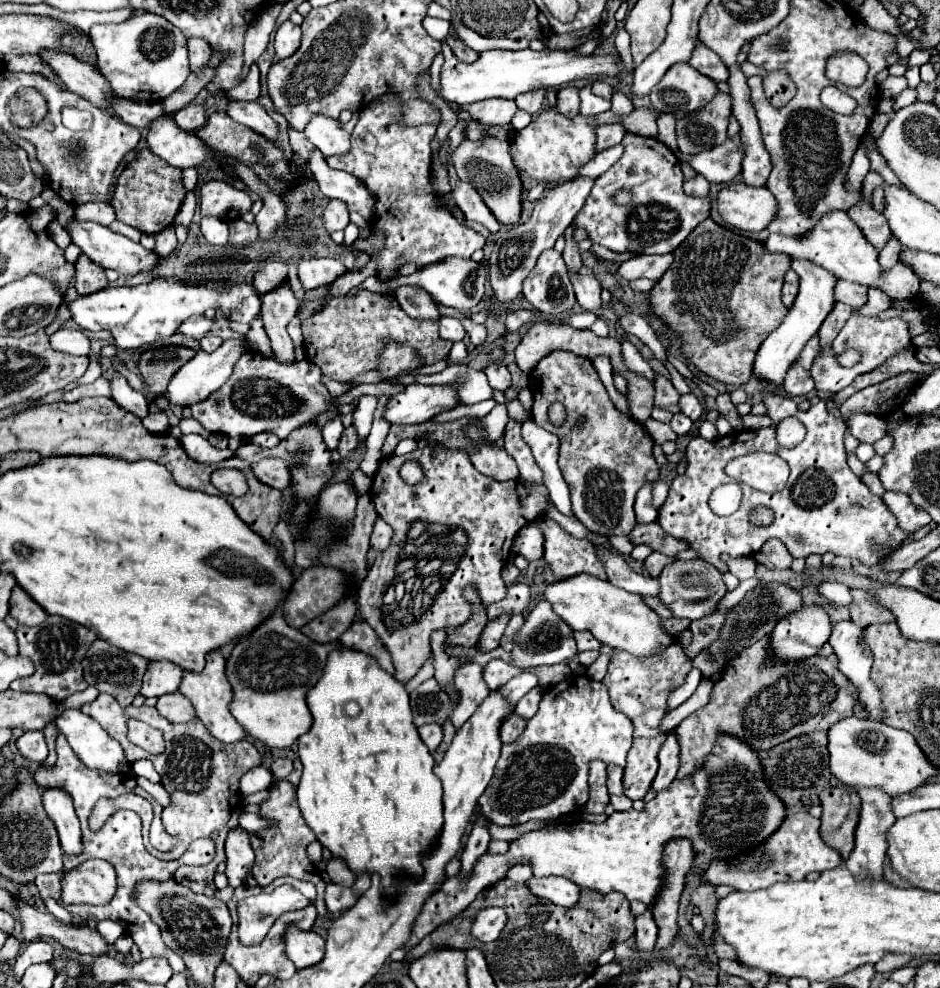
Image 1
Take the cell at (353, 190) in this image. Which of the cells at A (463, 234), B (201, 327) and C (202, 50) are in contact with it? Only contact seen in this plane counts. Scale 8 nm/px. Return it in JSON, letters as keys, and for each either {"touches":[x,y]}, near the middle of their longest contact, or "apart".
{"A":{"touches":[361,181]},"B":"apart","C":"apart"}

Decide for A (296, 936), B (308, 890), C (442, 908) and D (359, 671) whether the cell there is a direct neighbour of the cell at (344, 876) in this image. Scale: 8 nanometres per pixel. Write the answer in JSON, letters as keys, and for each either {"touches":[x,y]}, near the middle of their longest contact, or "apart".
{"A":"apart","B":"apart","C":"apart","D":{"touches":[345,862]}}

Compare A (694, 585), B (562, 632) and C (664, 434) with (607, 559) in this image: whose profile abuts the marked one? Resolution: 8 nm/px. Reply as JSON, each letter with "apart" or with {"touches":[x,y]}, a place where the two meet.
{"A":{"touches":[657,586]},"B":"apart","C":"apart"}

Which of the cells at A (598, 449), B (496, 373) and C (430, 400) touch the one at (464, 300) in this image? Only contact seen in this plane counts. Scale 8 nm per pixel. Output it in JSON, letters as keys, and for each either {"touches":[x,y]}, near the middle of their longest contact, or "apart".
{"A":"apart","B":"apart","C":"apart"}

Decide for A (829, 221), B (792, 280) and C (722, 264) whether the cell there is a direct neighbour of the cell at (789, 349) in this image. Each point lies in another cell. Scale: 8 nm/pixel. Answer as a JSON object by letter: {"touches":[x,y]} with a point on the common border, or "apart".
{"A":{"touches":[817,265]},"B":{"touches":[798,287]},"C":{"touches":[764,340]}}

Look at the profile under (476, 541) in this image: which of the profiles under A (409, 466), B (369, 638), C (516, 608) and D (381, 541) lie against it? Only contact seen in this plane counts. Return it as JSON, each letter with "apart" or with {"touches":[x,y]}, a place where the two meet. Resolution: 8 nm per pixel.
{"A":{"touches":[421,467]},"B":{"touches":[380,642]},"C":{"touches":[500,599]},"D":{"touches":[393,532]}}

